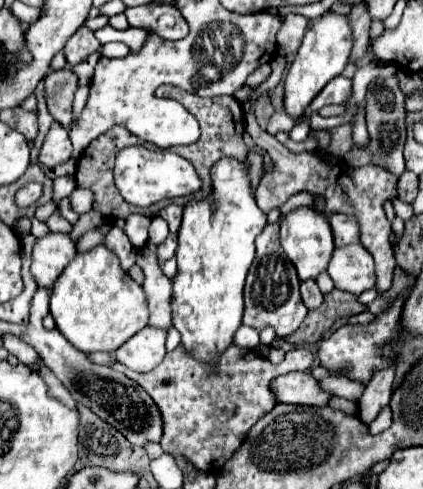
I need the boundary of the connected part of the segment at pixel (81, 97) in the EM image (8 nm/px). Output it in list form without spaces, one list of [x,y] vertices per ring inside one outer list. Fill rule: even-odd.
[[[79,87],[77,93],[75,93],[75,101],[73,101],[73,111],[75,111],[75,117],[83,111],[85,103],[89,99],[89,87]]]

